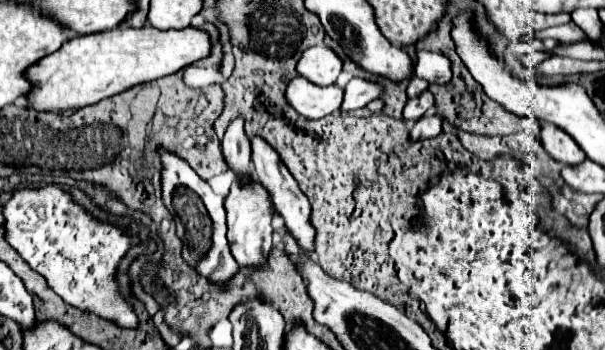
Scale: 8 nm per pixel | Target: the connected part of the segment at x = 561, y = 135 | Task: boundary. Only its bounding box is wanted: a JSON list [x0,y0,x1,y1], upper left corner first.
[540,123,586,165]

